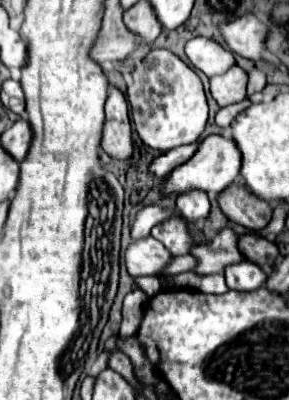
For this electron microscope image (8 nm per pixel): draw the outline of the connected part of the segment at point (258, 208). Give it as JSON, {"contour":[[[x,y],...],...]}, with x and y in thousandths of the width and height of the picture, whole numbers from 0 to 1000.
{"contour":[[[844,455],[796,460],[747,490],[747,500],[761,525],[789,540],[796,555],[837,560],[872,575],[913,570],[941,545],[941,515],[907,495],[879,490],[844,465]]]}

